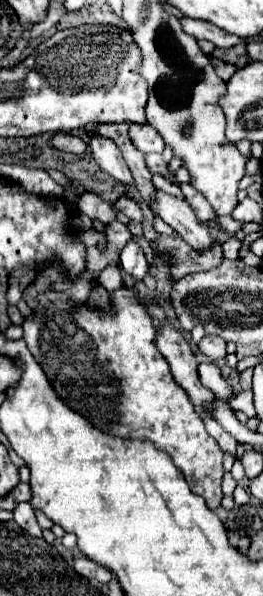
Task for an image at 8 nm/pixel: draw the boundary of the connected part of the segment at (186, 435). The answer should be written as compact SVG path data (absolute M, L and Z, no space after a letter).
M117 290L109 294L111 308L115 314L101 316L99 312L87 310L87 306L73 306L73 302L63 294L45 294L37 298L39 310L33 320L23 322L23 338L33 358L41 364L45 376L49 378L55 394L71 406L71 410L79 412L93 426L97 426L103 434L125 438L125 440L149 440L157 450L163 450L171 456L173 464L183 472L193 494L205 498L207 508L215 510L221 506L223 490L221 478L223 470L223 450L219 444L207 434L201 416L191 406L187 392L171 378L171 370L159 348L155 346L155 328L145 306L137 300L133 290Z

